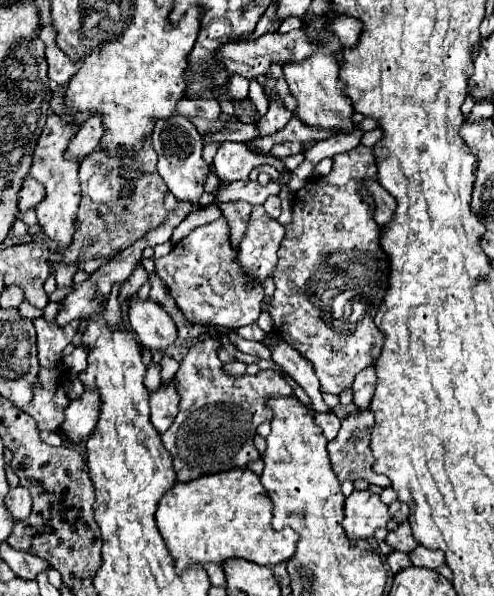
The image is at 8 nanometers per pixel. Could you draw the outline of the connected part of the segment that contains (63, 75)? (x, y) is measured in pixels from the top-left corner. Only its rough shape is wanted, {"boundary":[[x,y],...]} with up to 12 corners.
{"boundary":[[43,26],[39,38],[45,42],[49,80],[67,84],[77,72],[55,44],[55,28]]}

